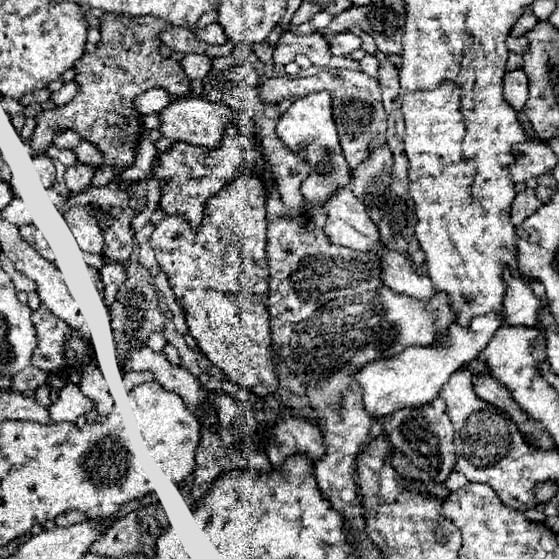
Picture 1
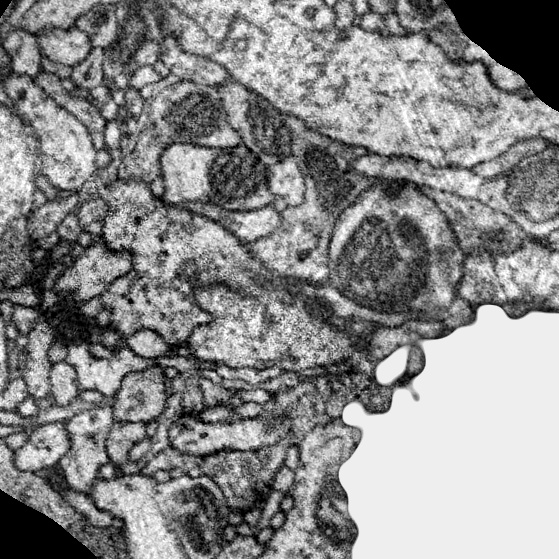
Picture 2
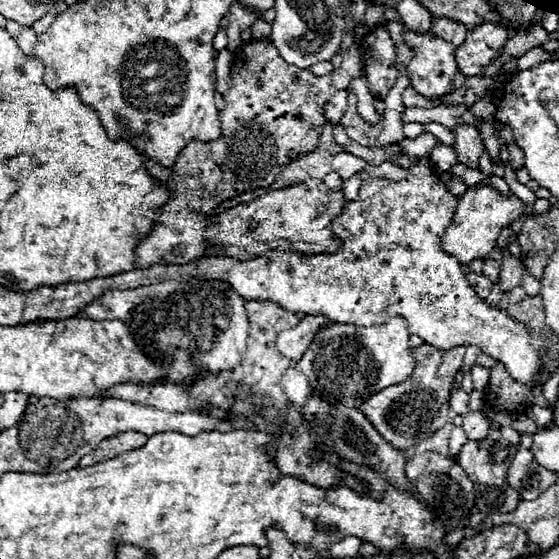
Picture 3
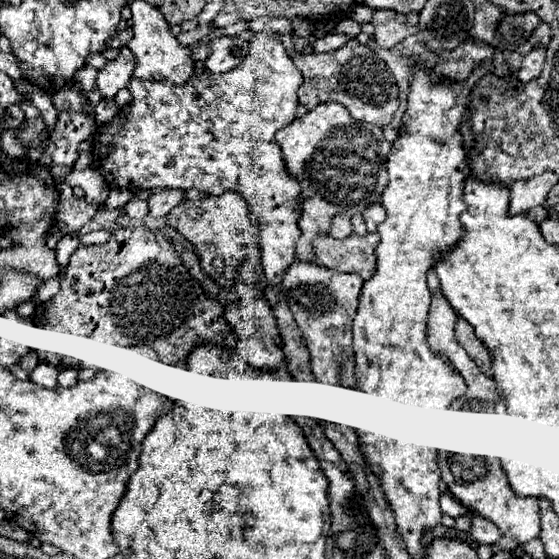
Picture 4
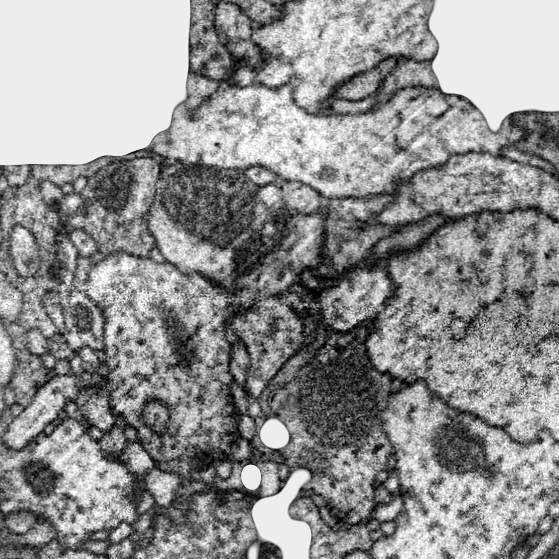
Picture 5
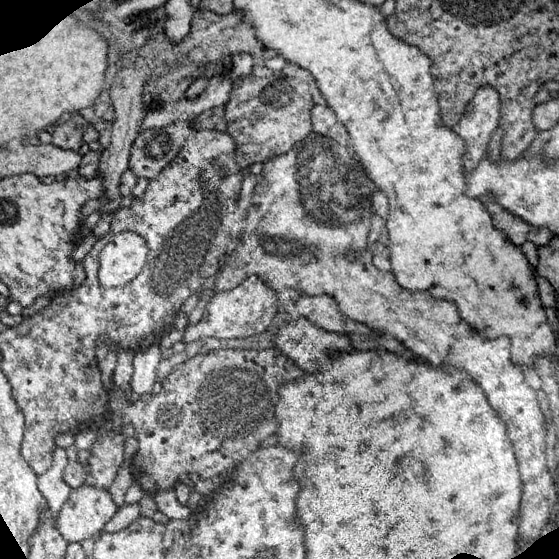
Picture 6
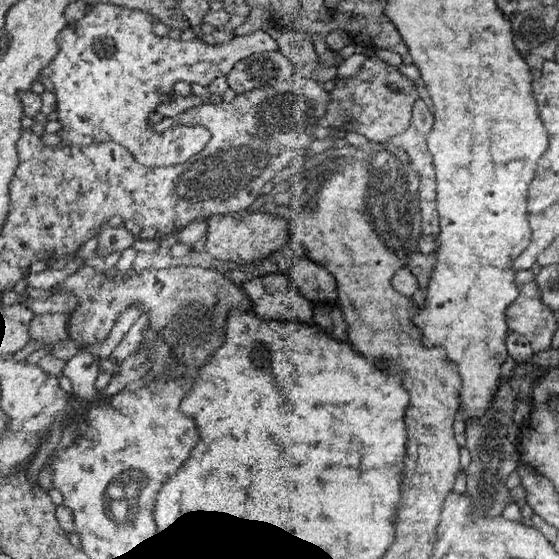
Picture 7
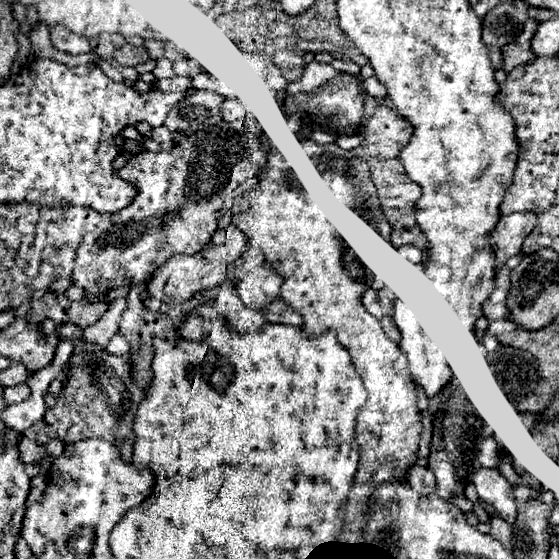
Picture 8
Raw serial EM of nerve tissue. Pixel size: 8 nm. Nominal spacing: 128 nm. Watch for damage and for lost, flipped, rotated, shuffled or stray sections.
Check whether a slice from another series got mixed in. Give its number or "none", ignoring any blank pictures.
none

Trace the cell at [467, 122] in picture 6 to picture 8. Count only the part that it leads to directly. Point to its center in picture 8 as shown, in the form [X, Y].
[515, 229]

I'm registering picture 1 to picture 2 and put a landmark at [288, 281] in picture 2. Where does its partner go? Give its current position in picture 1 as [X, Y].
[268, 281]

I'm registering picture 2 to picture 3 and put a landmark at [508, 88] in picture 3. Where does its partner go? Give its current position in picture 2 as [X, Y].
[8, 404]

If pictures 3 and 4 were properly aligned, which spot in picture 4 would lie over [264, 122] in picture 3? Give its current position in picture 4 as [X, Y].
[123, 297]

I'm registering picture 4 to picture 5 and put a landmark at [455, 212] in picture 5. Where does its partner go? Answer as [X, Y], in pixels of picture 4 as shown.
[333, 445]

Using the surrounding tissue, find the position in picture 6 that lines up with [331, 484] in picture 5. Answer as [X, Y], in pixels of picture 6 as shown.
[164, 441]

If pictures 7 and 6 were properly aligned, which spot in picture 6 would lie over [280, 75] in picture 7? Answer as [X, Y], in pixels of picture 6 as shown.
[173, 147]

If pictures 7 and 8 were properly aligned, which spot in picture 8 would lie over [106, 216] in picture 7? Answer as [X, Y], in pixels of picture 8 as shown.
[58, 262]

